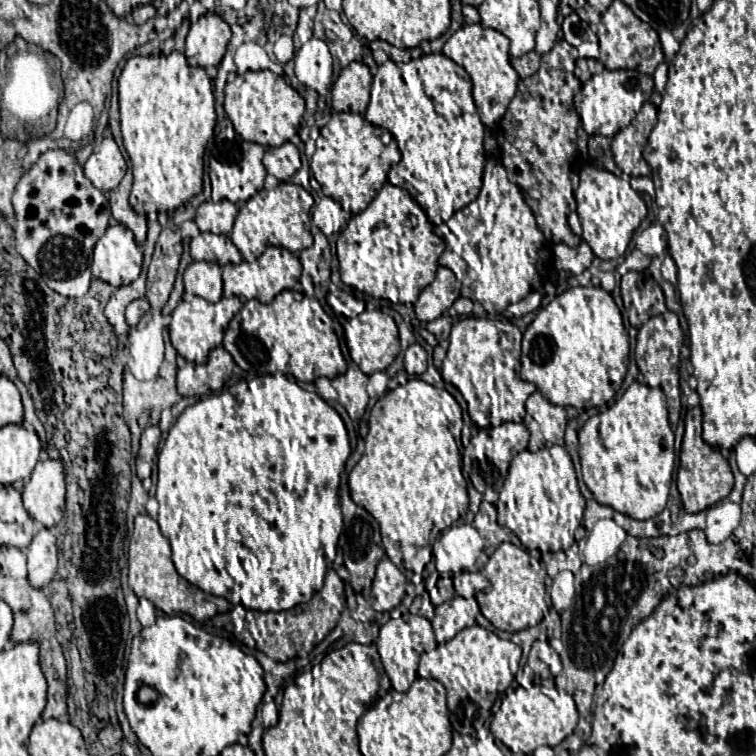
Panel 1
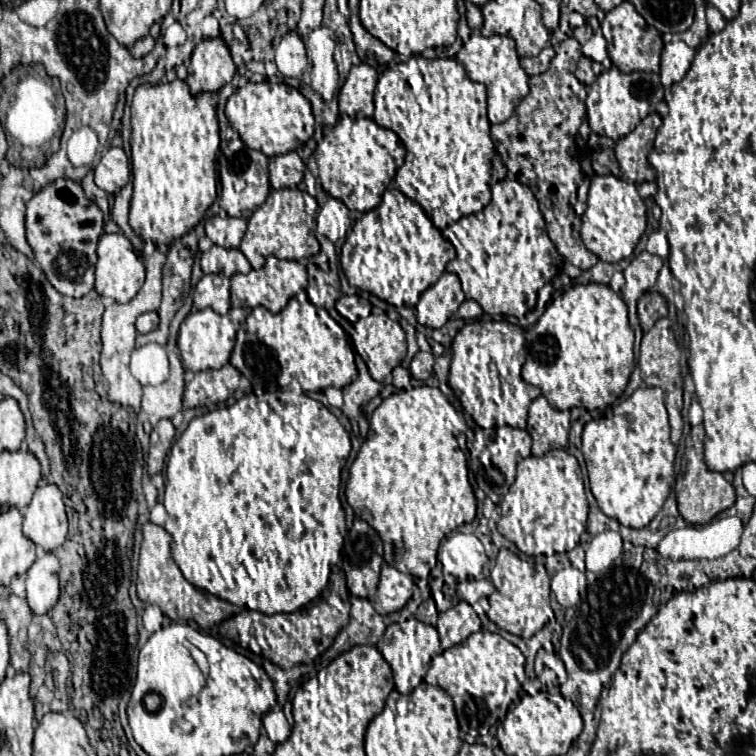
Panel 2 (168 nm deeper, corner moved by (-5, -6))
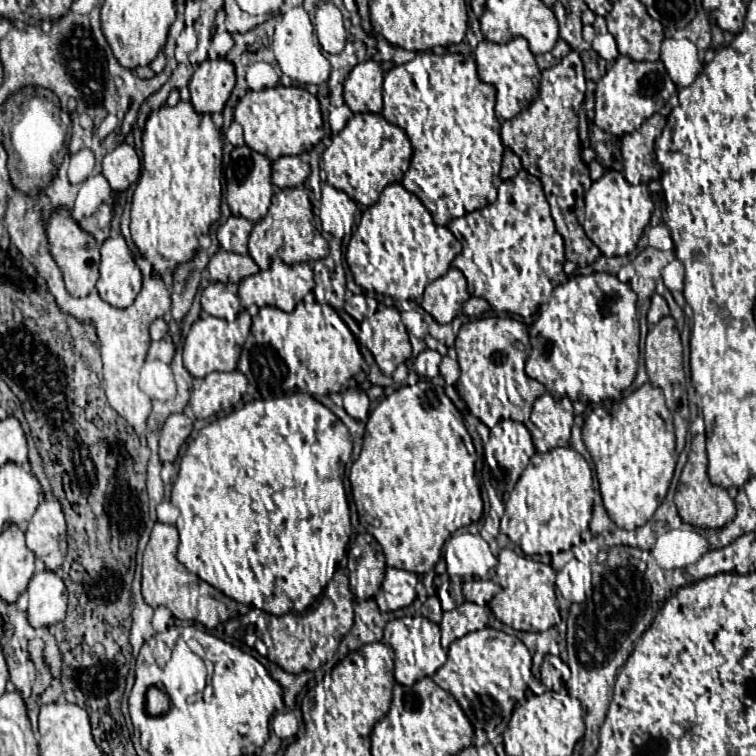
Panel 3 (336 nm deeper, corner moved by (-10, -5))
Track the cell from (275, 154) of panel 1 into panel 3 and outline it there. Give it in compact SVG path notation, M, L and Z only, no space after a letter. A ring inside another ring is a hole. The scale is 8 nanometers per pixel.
M282 156L272 164L272 182L280 188L296 188L310 176L310 166L298 156Z

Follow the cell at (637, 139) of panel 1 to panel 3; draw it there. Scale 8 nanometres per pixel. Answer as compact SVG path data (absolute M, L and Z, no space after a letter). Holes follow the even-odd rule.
M655 113L642 124L640 130L622 138L624 178L630 184L648 183L660 178L660 169L655 163L654 145L667 123L660 113Z

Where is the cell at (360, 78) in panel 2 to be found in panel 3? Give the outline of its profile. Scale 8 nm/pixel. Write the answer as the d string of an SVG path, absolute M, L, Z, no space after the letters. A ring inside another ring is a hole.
M376 60L360 62L352 68L344 82L344 100L354 114L382 110L382 78L384 70Z

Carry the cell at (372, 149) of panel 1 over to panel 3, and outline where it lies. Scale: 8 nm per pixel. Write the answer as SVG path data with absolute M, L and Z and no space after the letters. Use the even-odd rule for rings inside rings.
M354 114L344 130L340 130L332 144L322 154L322 164L328 174L328 184L346 192L352 200L372 206L378 202L380 192L392 184L400 182L410 166L412 146L406 132L390 124L382 114Z

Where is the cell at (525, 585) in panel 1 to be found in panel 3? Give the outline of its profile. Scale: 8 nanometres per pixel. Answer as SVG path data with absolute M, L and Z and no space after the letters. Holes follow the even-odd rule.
M504 548L498 554L496 580L494 580L502 586L502 590L490 600L488 606L500 622L512 626L514 630L526 630L526 632L548 630L556 624L556 618L560 616L556 606L555 580L556 572L552 566L534 562L525 555L518 556L512 550Z

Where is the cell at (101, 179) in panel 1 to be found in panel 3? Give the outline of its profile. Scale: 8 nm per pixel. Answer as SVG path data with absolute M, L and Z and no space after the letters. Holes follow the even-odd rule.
M120 144L102 160L102 174L110 182L112 190L124 192L140 176L140 160L132 146Z

